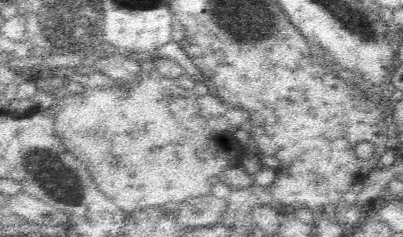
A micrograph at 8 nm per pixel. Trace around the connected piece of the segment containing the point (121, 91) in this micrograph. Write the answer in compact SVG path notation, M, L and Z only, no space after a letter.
M140 68L131 82L67 93L49 108L56 120L54 134L86 165L97 187L127 215L164 202L178 204L186 198L204 197L212 190L212 180L216 184L219 172L232 160L226 157L230 142L224 154L214 156L219 121L200 114L199 96L192 85L186 71L178 78L166 78L156 70Z

